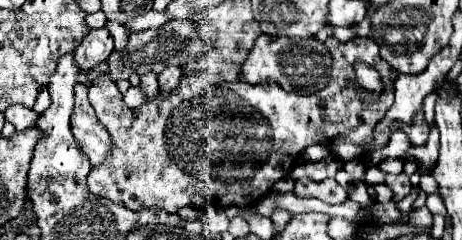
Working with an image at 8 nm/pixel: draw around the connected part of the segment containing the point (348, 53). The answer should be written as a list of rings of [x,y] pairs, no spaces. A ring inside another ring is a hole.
[[[329,36],[325,40],[325,50],[331,54],[331,78],[327,88],[311,96],[289,94],[275,82],[253,86],[237,80],[219,84],[207,80],[207,74],[191,74],[183,76],[177,90],[167,98],[157,98],[131,110],[125,106],[121,92],[109,76],[99,78],[99,82],[89,86],[89,102],[99,122],[111,134],[111,154],[103,164],[91,168],[87,176],[89,190],[101,198],[123,202],[131,210],[161,208],[165,212],[177,212],[189,204],[201,206],[203,196],[209,194],[211,178],[229,178],[229,166],[233,166],[237,178],[245,178],[249,168],[291,168],[299,154],[311,144],[327,144],[341,162],[363,160],[369,152],[387,146],[395,130],[403,130],[413,146],[427,142],[429,124],[423,116],[423,106],[415,112],[411,124],[395,120],[385,132],[375,132],[377,120],[383,118],[393,104],[393,78],[391,66],[379,56],[379,46],[373,38],[355,38],[355,42],[341,44]],[[355,60],[369,62],[371,66],[379,64],[379,74],[385,82],[385,98],[381,98],[377,106],[371,104],[371,108],[363,108],[357,90],[347,90],[353,78],[349,66],[353,66]],[[229,98],[237,98],[237,104],[229,106]],[[241,110],[253,110],[253,118],[245,116],[233,122],[229,112]],[[245,140],[259,140],[263,146],[253,150],[243,146]],[[189,178],[199,180],[199,188],[195,188],[199,194],[191,198]]]

